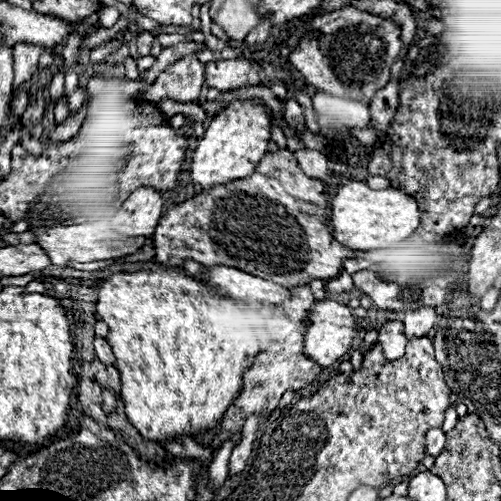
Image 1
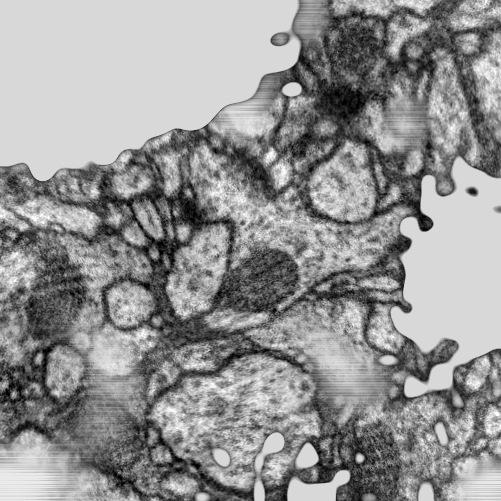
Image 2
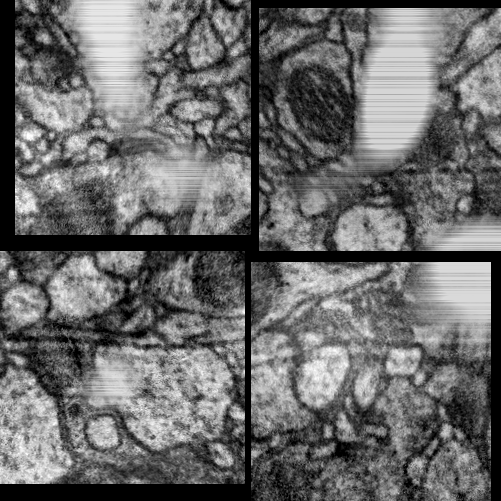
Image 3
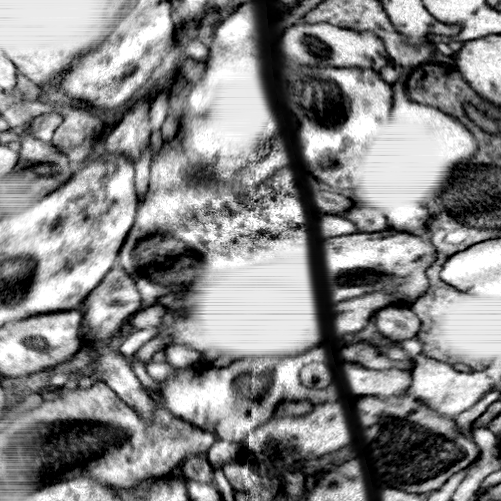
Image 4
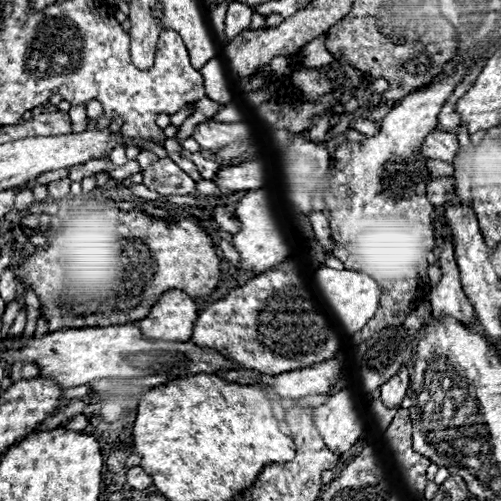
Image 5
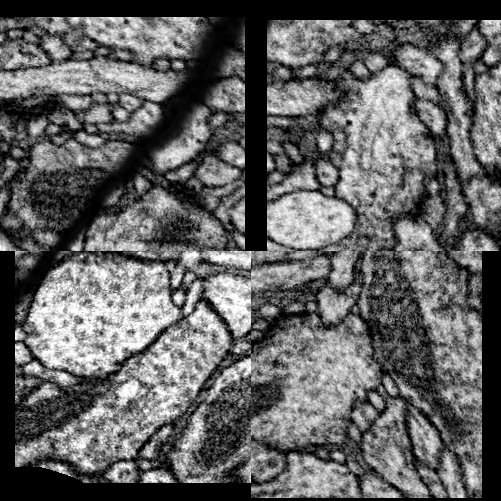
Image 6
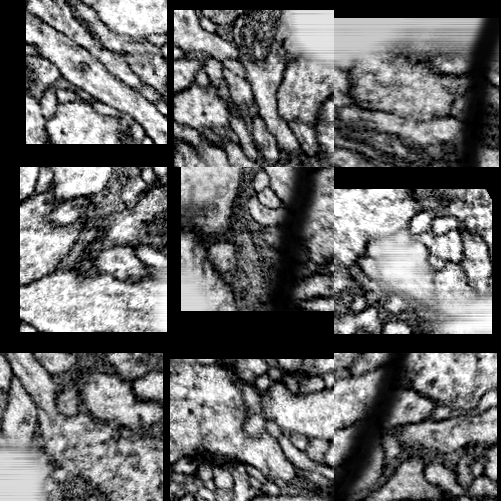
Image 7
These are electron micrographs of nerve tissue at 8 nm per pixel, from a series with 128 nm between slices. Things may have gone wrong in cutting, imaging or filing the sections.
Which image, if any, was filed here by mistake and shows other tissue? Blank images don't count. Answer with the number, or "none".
4

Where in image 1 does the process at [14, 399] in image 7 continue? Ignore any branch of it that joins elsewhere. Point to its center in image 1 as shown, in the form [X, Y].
[417, 324]

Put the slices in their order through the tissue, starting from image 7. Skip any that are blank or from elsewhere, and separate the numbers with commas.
7, 6, 5, 1, 3, 2

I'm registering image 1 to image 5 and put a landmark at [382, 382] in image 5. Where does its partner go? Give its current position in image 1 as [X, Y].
[407, 298]

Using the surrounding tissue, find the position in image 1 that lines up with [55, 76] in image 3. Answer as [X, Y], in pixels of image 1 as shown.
[82, 9]

